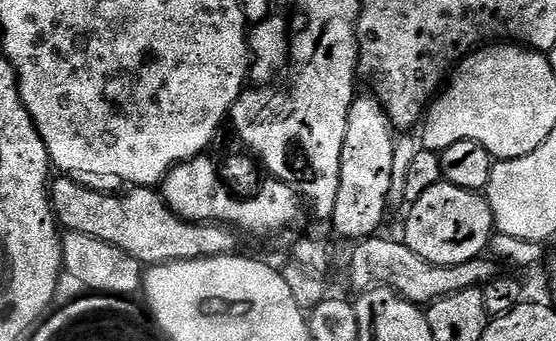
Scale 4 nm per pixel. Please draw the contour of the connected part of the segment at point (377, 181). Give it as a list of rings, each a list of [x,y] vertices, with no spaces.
[[[358,94],[351,105],[351,113],[347,113],[347,137],[343,140],[343,157],[339,169],[339,197],[335,197],[335,209],[331,226],[337,235],[342,235],[342,240],[356,241],[367,239],[378,234],[381,227],[381,218],[385,215],[385,206],[389,203],[389,194],[394,194],[395,179],[393,171],[397,167],[397,148],[395,146],[395,128],[385,112],[385,105],[377,98],[376,94]]]

